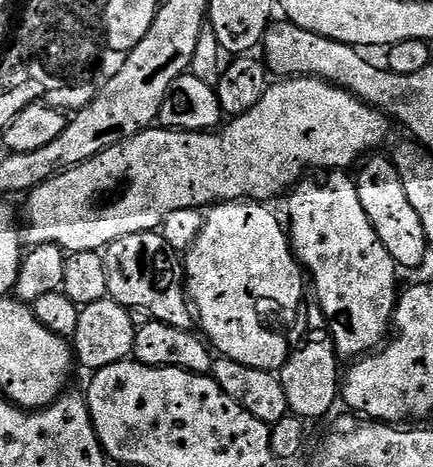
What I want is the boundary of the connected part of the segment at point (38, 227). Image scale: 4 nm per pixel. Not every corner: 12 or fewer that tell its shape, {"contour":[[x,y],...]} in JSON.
{"contour":[[282,79],[213,131],[151,127],[31,189],[30,247],[353,170],[391,118]]}

